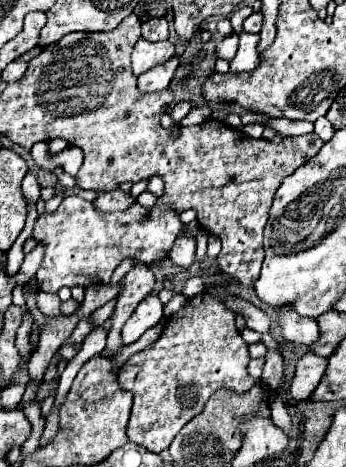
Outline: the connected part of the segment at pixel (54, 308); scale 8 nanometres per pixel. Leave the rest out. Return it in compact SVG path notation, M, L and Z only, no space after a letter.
M38 291L38 309L44 313L44 315L58 315L60 313L60 299L58 295L50 295L50 293L44 293L44 291Z

